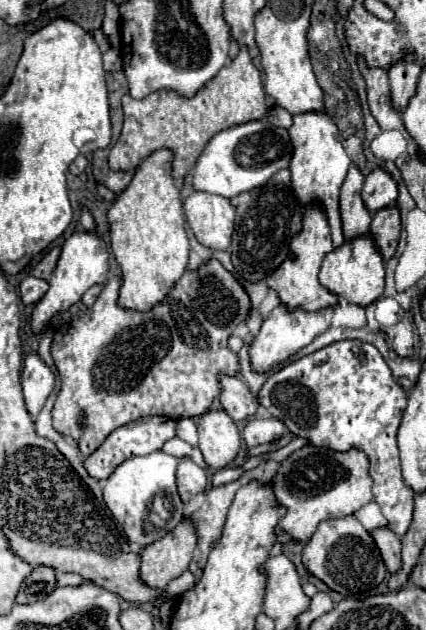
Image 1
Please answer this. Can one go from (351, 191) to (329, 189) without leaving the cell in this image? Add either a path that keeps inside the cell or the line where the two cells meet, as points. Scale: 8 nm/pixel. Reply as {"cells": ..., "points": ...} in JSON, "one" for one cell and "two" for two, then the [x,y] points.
{"cells":"two","points":[[345,239],[340,214],[340,190],[343,186],[343,181],[345,181],[345,177],[347,176],[350,164],[352,162]]}

